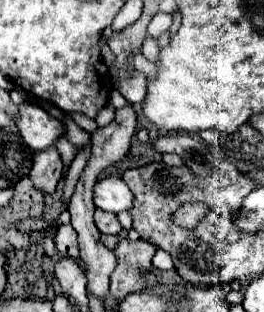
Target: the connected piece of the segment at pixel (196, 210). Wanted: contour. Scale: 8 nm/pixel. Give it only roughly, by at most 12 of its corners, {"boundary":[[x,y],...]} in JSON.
{"boundary":[[186,203],[176,215],[175,223],[192,229],[206,215],[206,205]]}

